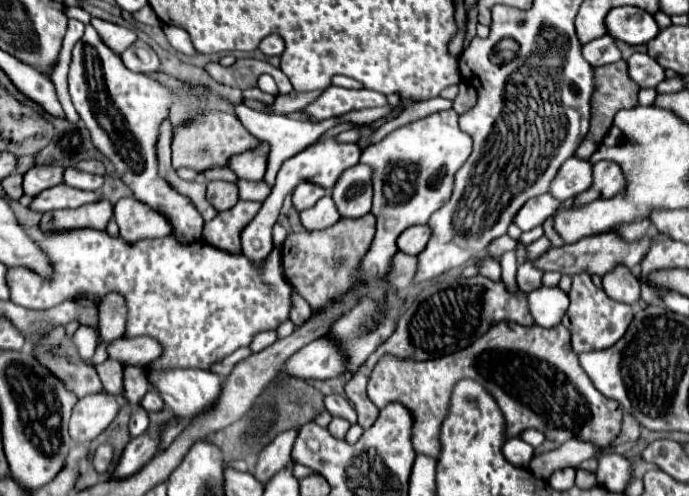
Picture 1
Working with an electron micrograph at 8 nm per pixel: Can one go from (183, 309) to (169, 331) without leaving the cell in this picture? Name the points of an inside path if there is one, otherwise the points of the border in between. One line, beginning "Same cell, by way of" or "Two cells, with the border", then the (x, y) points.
Same cell, by way of (175, 319)

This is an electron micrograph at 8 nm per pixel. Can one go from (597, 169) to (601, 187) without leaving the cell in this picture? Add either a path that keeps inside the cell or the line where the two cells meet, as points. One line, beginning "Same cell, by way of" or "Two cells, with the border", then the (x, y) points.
Same cell, by way of (599, 178)

